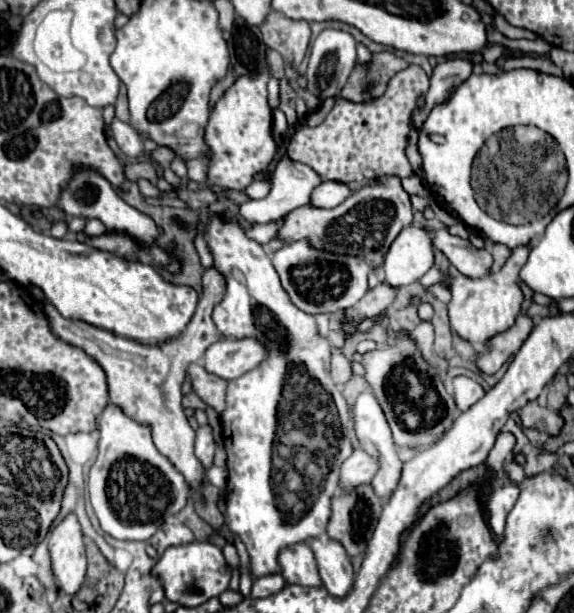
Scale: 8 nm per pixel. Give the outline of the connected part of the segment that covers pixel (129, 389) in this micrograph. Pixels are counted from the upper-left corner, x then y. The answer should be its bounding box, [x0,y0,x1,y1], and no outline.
[43,266,225,492]

